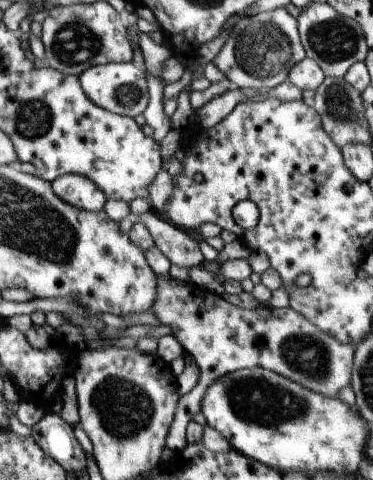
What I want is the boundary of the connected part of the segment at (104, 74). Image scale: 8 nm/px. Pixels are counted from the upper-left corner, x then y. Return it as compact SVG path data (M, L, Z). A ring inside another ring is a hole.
M132 61L95 65L78 75L78 79L87 99L105 111L133 118L147 109L149 103L147 77Z

